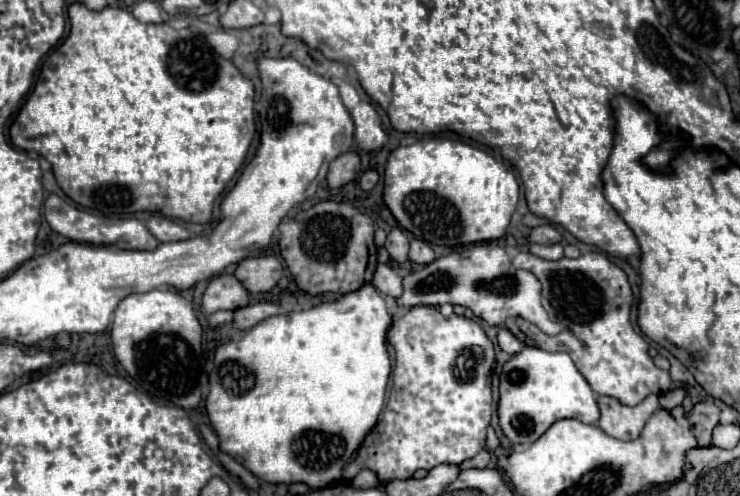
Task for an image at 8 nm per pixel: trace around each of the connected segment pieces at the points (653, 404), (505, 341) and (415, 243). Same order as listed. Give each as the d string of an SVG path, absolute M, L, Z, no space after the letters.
M650 394L638 406L624 406L614 398L600 396L598 404L602 412L598 422L600 430L612 438L634 440L642 432L648 418L658 410L658 396Z
M502 328L498 332L498 344L508 354L518 354L518 350L524 348L524 344L518 338L514 338L514 334L510 334L510 330L506 330L506 328Z
M414 238L410 242L410 260L416 264L430 264L434 260L434 250L424 240Z

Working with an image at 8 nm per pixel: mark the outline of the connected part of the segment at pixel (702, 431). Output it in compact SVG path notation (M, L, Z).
M700 402L692 408L690 412L690 430L698 442L698 446L710 446L710 434L714 426L718 424L718 406L716 404L706 404Z

